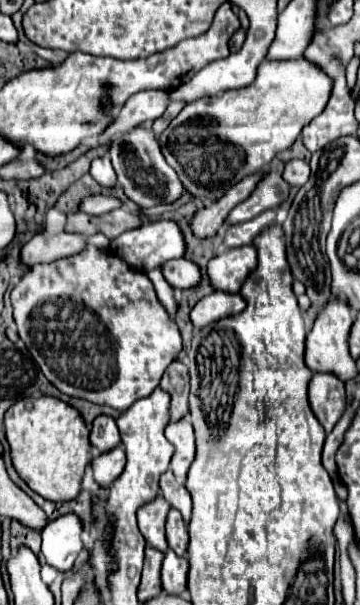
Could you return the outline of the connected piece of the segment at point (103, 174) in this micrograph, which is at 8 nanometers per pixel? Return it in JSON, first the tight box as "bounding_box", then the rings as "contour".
{"bounding_box":[91,154,117,186],"contour":[[[105,154],[105,156],[99,156],[99,158],[95,158],[93,162],[91,162],[91,176],[99,182],[99,184],[103,184],[103,186],[113,186],[115,182],[117,182],[117,178],[115,178],[115,170],[113,170],[113,166],[111,166],[111,158]]]}

